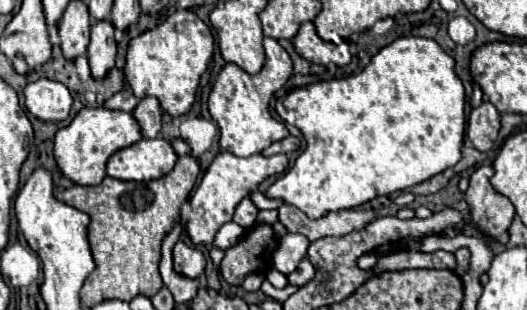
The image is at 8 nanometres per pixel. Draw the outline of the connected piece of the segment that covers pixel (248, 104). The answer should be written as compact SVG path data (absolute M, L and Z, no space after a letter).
M264 38L264 48L266 64L258 74L248 74L236 64L226 64L218 74L218 80L208 98L208 110L220 126L220 148L236 156L260 154L272 142L278 142L290 134L284 122L272 118L270 100L274 92L278 92L292 76L292 60L274 38Z

